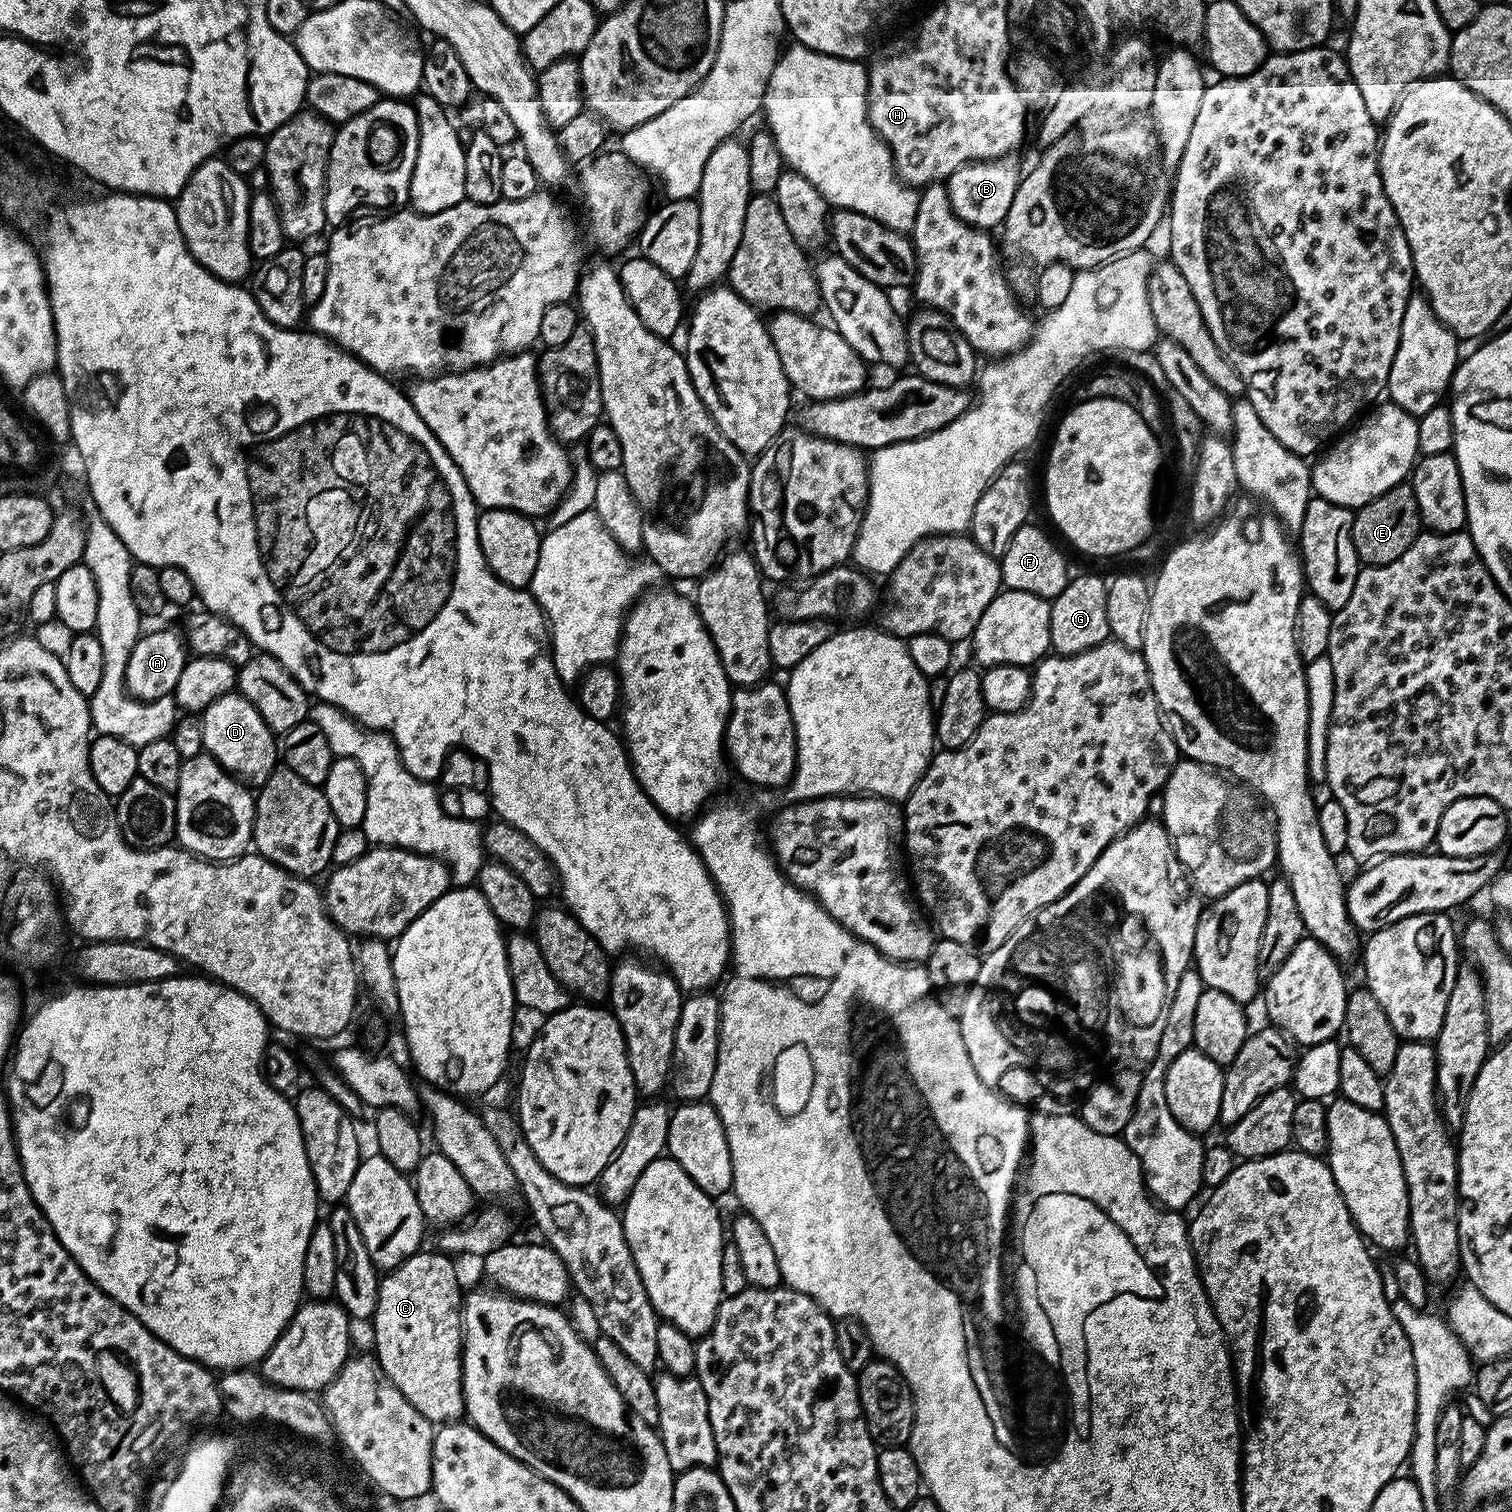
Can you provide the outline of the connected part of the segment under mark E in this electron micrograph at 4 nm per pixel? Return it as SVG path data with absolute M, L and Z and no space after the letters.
M1408 482L1395 484L1390 490L1386 490L1386 494L1374 498L1368 504L1363 504L1355 509L1352 517L1354 550L1356 557L1364 566L1394 562L1394 558L1410 550L1410 546L1416 541L1421 531L1418 498L1414 498L1414 490Z

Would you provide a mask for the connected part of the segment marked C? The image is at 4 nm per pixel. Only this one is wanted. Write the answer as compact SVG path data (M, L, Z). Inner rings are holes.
M421 1250L415 1252L410 1258L406 1258L406 1262L402 1262L397 1268L391 1269L381 1279L380 1289L378 1290L378 1306L376 1313L372 1315L370 1325L373 1328L374 1355L380 1362L381 1370L388 1375L390 1382L394 1382L394 1386L398 1386L398 1390L402 1390L402 1394L406 1398L406 1402L410 1402L410 1406L414 1406L414 1410L418 1410L418 1414L422 1414L427 1420L431 1420L433 1425L443 1426L449 1422L456 1422L465 1415L464 1410L464 1362L462 1353L464 1350L464 1317L462 1315L462 1291L460 1292L460 1280L456 1277L457 1261L451 1255L445 1254L439 1250L427 1252Z

